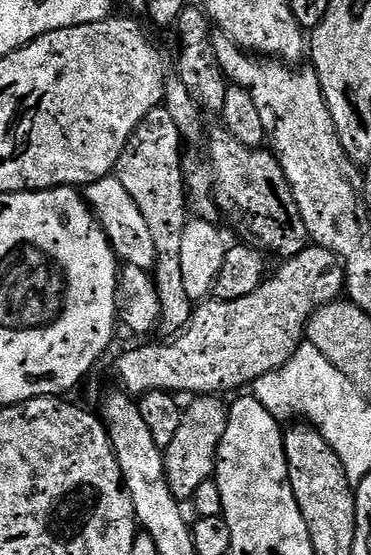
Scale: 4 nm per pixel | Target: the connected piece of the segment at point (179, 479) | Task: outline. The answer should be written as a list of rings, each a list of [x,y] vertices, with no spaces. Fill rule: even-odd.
[[[198,395],[194,401],[182,410],[180,428],[176,431],[172,443],[164,451],[166,459],[166,478],[170,484],[172,495],[179,502],[186,503],[193,498],[196,487],[200,483],[211,480],[218,462],[220,439],[224,439],[224,427],[228,427],[230,410],[227,402],[218,395]]]

